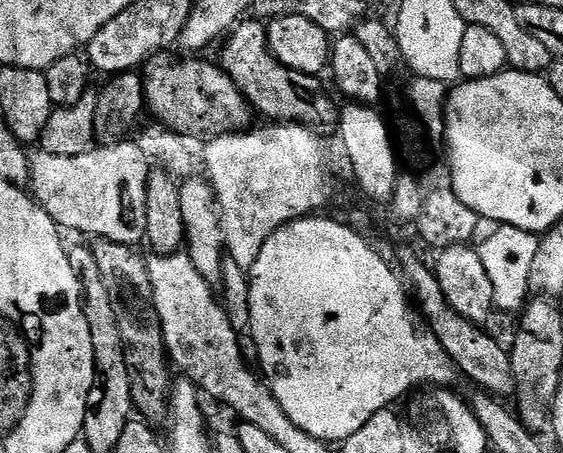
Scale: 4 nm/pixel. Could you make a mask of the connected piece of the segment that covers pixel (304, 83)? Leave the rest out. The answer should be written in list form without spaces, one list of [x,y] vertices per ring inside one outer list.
[[[258,19],[241,22],[227,38],[228,42],[218,58],[223,68],[240,86],[249,104],[260,114],[275,122],[303,123],[314,129],[335,128],[339,124],[339,106],[318,91],[317,76],[302,74],[287,67],[272,54],[267,46],[267,26]]]

